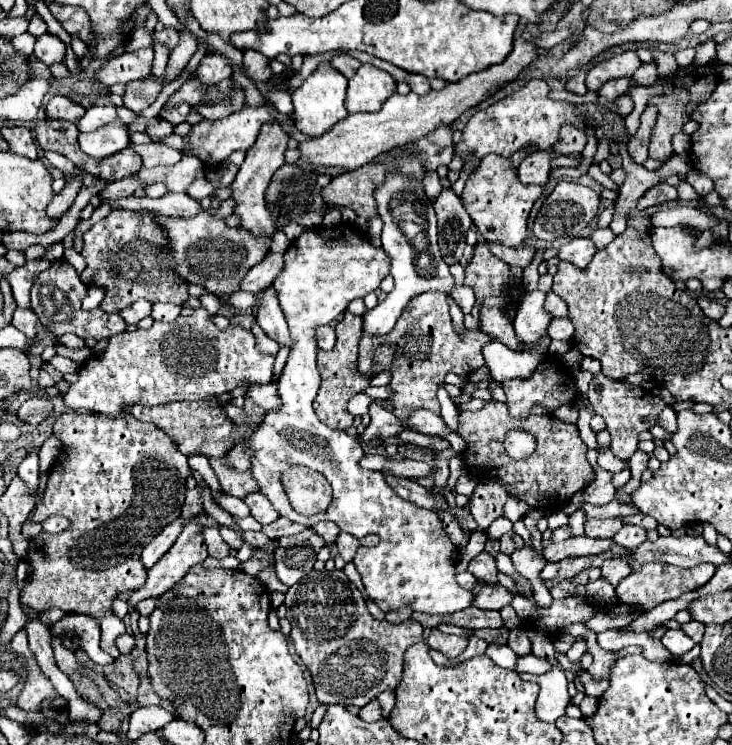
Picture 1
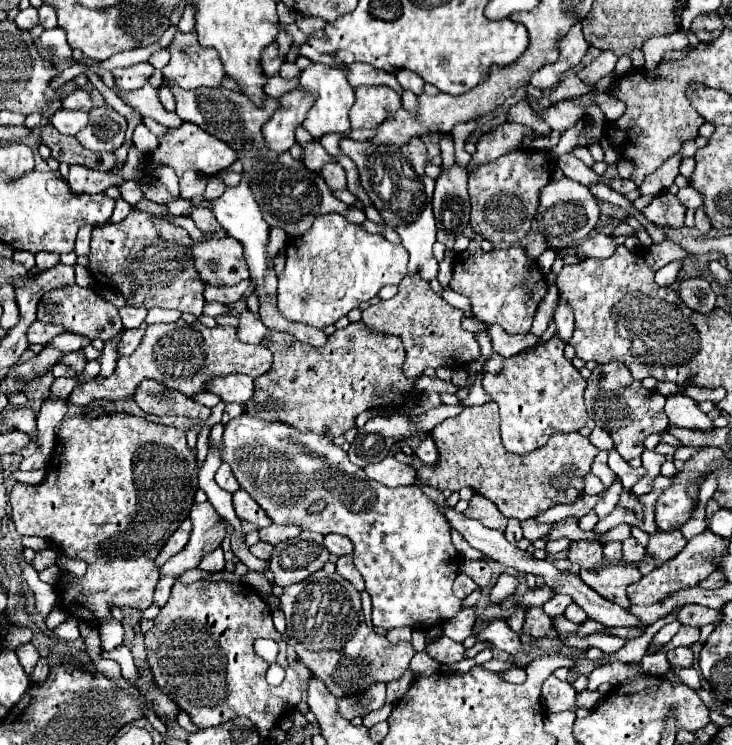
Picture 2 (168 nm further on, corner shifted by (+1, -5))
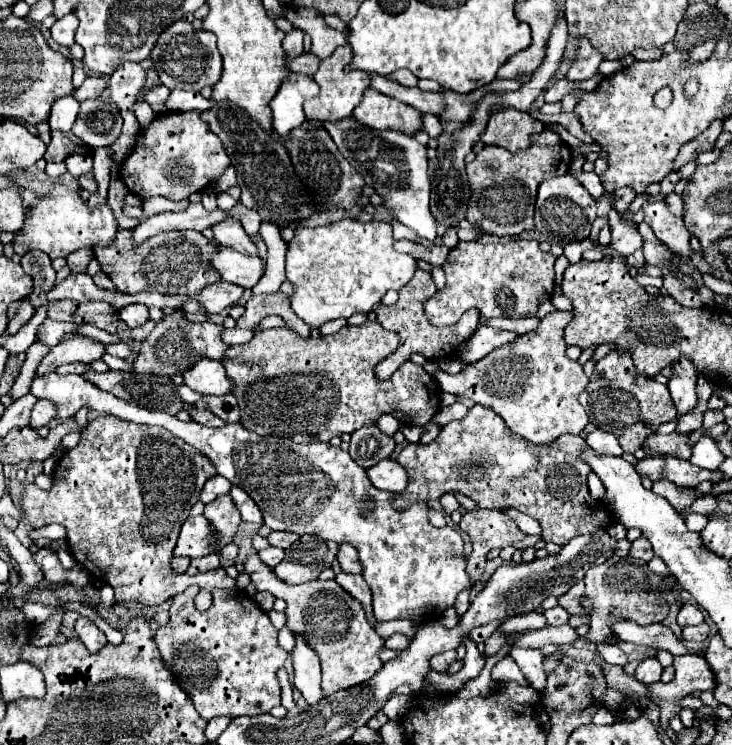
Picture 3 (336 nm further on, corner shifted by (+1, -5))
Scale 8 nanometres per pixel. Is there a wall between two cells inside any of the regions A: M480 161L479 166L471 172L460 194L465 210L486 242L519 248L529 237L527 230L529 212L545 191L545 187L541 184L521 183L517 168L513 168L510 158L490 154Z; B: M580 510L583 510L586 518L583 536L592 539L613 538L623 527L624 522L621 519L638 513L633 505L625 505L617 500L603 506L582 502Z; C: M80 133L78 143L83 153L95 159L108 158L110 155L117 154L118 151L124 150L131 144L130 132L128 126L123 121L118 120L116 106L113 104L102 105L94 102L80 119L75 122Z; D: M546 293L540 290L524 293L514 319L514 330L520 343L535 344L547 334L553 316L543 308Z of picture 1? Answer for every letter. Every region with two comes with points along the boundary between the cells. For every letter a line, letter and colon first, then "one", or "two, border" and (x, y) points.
A: one
B: two, border (620, 519), (618, 517), (590, 518), (586, 521)
C: two, border (117, 120), (107, 122), (95, 130), (80, 132)
D: one

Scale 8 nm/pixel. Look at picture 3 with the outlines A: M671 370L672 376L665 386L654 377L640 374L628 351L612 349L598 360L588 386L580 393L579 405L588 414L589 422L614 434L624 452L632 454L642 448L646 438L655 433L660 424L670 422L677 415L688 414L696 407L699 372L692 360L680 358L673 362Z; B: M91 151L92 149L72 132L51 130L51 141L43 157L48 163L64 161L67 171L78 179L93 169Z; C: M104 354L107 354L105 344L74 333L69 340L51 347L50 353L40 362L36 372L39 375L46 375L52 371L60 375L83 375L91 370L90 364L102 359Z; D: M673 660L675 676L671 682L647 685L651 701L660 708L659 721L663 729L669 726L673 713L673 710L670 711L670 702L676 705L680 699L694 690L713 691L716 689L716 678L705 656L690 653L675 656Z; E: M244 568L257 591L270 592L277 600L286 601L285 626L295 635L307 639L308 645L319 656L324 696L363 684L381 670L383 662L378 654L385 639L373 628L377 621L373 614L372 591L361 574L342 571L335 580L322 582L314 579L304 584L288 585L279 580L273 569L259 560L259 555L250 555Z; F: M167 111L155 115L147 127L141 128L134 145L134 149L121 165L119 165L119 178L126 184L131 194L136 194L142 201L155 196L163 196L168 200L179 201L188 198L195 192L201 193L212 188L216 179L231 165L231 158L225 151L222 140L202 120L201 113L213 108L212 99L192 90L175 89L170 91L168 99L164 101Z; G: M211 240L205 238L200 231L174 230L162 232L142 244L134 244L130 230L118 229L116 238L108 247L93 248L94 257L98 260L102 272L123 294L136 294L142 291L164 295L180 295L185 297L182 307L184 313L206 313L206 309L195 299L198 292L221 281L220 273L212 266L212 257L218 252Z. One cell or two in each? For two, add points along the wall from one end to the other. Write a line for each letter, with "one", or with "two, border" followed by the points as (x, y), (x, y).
A: two, border (667, 385), (667, 390), (678, 414)
B: two, border (90, 152), (74, 151), (64, 161)
C: two, border (89, 365), (81, 362), (68, 362), (59, 365), (54, 370)
D: one
E: two, border (334, 581), (360, 605), (367, 621), (372, 626)
F: two, border (167, 111), (196, 109), (200, 113)
G: one

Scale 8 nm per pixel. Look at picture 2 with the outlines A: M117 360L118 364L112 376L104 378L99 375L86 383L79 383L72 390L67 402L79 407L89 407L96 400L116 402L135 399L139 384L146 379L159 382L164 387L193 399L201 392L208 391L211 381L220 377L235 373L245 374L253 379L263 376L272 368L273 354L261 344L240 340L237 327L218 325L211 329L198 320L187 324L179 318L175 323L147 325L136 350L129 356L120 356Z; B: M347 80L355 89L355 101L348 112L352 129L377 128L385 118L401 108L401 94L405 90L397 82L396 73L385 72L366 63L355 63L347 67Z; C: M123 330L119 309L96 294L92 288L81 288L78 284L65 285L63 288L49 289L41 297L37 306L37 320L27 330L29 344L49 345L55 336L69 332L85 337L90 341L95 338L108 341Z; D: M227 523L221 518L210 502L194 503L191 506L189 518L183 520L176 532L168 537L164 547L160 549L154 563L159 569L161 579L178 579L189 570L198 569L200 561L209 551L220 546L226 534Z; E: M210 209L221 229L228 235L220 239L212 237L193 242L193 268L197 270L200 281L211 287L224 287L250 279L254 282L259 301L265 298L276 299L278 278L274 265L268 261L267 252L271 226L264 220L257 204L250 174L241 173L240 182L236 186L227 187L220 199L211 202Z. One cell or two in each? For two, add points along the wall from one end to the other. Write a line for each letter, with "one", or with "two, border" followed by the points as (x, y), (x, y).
A: one
B: two, border (355, 89), (363, 84), (382, 84), (391, 87), (400, 95)
C: two, border (37, 320), (59, 325), (65, 330)
D: two, border (189, 518), (191, 530), (187, 541), (159, 569)
E: two, border (227, 237), (233, 237), (242, 247), (249, 278)

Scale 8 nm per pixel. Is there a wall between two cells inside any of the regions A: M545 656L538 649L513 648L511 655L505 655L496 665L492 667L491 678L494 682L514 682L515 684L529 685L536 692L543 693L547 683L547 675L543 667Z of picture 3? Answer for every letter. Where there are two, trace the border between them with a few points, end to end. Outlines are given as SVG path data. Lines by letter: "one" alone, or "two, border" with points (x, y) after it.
A: two, border (511, 655), (519, 670), (527, 684)

